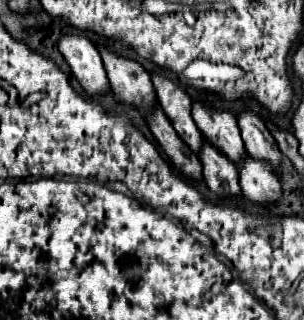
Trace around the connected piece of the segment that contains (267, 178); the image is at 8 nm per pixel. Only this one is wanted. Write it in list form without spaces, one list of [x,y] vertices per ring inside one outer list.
[[[244,154],[238,162],[238,176],[244,196],[252,202],[266,204],[280,198],[280,184],[276,180],[276,174],[272,172],[272,166],[266,160]]]

